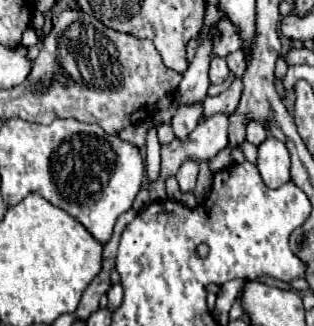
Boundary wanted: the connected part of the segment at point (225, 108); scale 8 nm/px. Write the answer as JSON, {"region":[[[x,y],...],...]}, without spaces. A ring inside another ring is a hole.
{"region":[[[235,78],[231,82],[231,86],[221,92],[219,96],[213,96],[213,98],[205,98],[203,102],[203,116],[211,116],[211,114],[231,114],[235,112],[235,108],[239,106],[239,96],[243,94],[243,78]]]}

